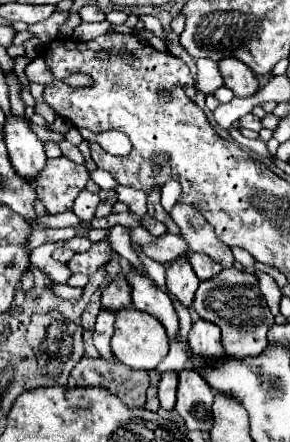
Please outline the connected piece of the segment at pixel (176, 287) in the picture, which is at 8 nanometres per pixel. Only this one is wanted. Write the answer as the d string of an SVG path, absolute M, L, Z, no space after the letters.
M181 255L175 261L171 261L171 265L167 269L167 289L185 307L189 307L193 303L193 295L195 295L197 287L199 287L199 279L197 279L193 267L189 267L189 259L185 255Z

